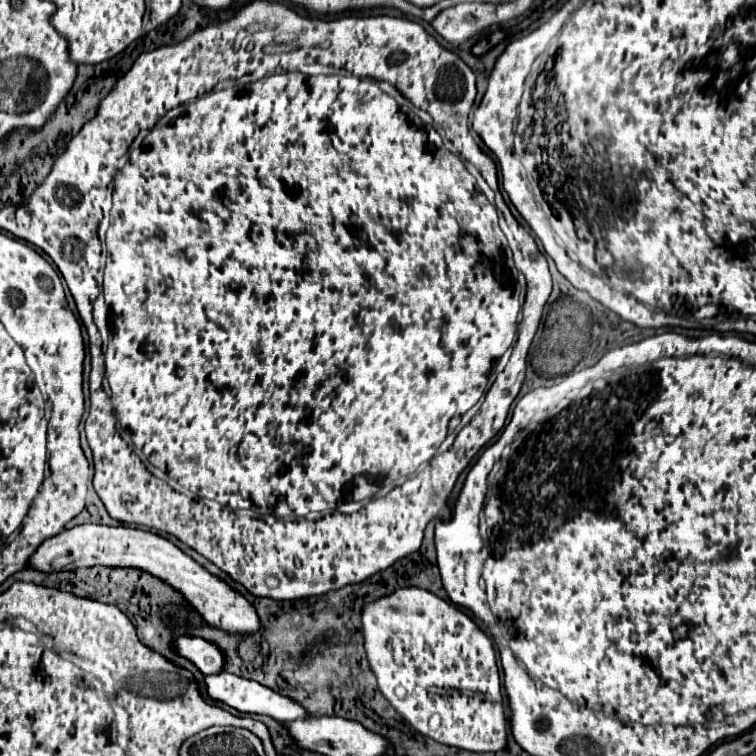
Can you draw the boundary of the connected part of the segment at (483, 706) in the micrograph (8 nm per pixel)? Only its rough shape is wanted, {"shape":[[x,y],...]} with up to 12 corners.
{"shape":[[404,586],[360,612],[384,698],[420,734],[506,746],[490,638]]}

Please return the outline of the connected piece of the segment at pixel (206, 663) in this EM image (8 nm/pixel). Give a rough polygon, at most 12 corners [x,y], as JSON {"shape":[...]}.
{"shape":[[200,636],[174,642],[178,654],[206,676],[224,670],[226,656],[216,642]]}

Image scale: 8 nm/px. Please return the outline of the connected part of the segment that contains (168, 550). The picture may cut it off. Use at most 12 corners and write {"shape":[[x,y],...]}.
{"shape":[[82,524],[40,544],[30,566],[132,566],[232,636],[256,608],[170,540]]}

